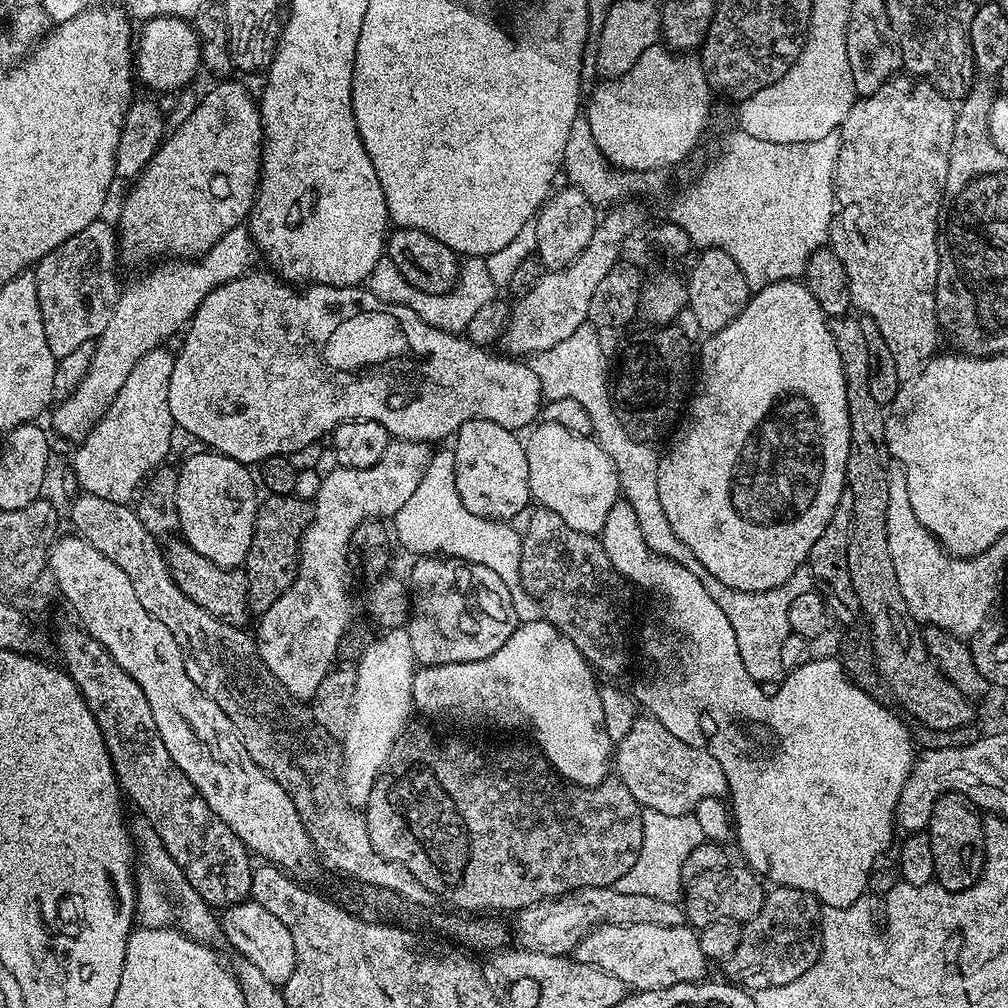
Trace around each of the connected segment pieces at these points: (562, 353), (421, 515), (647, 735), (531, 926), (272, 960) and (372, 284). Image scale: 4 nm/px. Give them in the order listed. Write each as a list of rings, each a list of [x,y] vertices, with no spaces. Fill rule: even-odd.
[[[585,322],[582,326],[578,326],[578,330],[574,330],[574,334],[570,334],[570,338],[558,342],[558,346],[550,346],[550,350],[542,350],[531,357],[532,369],[534,374],[538,374],[545,397],[548,400],[574,398],[582,406],[586,406],[586,412],[590,414],[592,422],[592,436],[614,462],[616,472],[620,476],[623,499],[632,504],[634,514],[638,514],[638,527],[642,529],[642,538],[646,538],[646,546],[656,555],[666,556],[669,560],[686,566],[690,570],[690,574],[694,574],[694,578],[698,578],[698,582],[702,582],[702,586],[706,586],[706,594],[710,594],[710,598],[714,598],[714,602],[718,602],[718,606],[722,606],[722,614],[726,614],[726,618],[730,618],[730,626],[734,626],[734,638],[738,638],[738,654],[742,654],[742,662],[748,673],[752,675],[753,680],[757,682],[779,681],[786,672],[782,666],[782,642],[786,642],[786,638],[790,635],[790,602],[794,602],[794,598],[798,598],[798,594],[813,591],[812,571],[805,566],[794,570],[794,574],[790,574],[790,578],[786,578],[786,582],[782,582],[782,586],[774,586],[765,592],[743,592],[737,588],[726,586],[726,582],[718,582],[718,578],[714,578],[714,574],[710,574],[710,570],[706,570],[706,566],[702,566],[702,562],[698,562],[698,558],[694,558],[694,554],[690,554],[690,546],[683,544],[674,535],[674,526],[670,526],[666,514],[662,514],[662,498],[658,498],[660,456],[658,452],[655,452],[657,449],[651,444],[643,444],[630,438],[618,422],[618,414],[612,405],[608,356],[604,353],[604,344],[600,341],[600,336],[601,333],[597,329]]]
[[[451,447],[433,451],[430,458],[430,466],[426,466],[426,474],[422,474],[422,482],[418,482],[418,487],[414,494],[410,494],[408,501],[398,510],[394,517],[394,540],[408,552],[413,552],[413,557],[452,557],[453,560],[464,560],[466,563],[477,563],[486,566],[487,569],[498,574],[499,578],[510,590],[510,602],[514,602],[517,621],[534,622],[541,619],[540,607],[534,598],[522,586],[522,574],[520,573],[520,563],[522,562],[522,542],[521,533],[512,529],[513,525],[499,520],[487,520],[478,514],[470,514],[466,506],[462,506],[462,498],[458,498],[458,486],[456,485],[456,475],[454,474],[454,451]]]
[[[647,714],[637,715],[632,729],[614,748],[614,772],[624,783],[626,790],[634,794],[641,808],[658,814],[695,813],[702,798],[724,798],[728,795],[726,774],[715,758],[706,750],[674,738],[662,722]]]
[[[609,886],[607,888],[579,888],[576,892],[568,892],[565,896],[557,896],[550,900],[539,900],[537,904],[531,904],[525,908],[519,909],[515,913],[514,918],[516,921],[511,921],[510,928],[514,933],[514,940],[519,947],[530,950],[531,952],[537,952],[538,954],[554,954],[555,956],[567,956],[575,953],[576,948],[582,942],[582,938],[585,934],[592,931],[594,928],[599,928],[602,924],[649,924],[650,926],[670,926],[671,928],[679,928],[685,923],[686,917],[684,909],[680,904],[674,902],[662,902],[662,898],[649,898],[647,894],[622,894],[615,888],[615,886]]]
[[[251,898],[242,904],[230,904],[223,909],[218,923],[223,937],[227,937],[244,955],[243,959],[249,964],[258,966],[258,970],[262,970],[262,978],[277,986],[283,986],[290,978],[290,974],[294,974],[296,965],[294,938],[290,938],[290,930],[286,930],[286,925],[278,918],[274,918],[274,914],[266,910],[266,906]]]
[[[483,256],[467,257],[460,269],[460,279],[457,280],[456,287],[439,296],[438,294],[426,294],[418,290],[418,286],[410,286],[410,282],[402,278],[402,273],[398,270],[398,266],[394,266],[394,262],[381,258],[374,266],[374,270],[370,270],[366,287],[370,294],[374,294],[382,302],[406,306],[414,310],[414,314],[418,314],[418,318],[422,318],[422,322],[430,326],[440,328],[444,332],[464,334],[470,326],[470,318],[474,318],[474,314],[478,314],[478,310],[482,310],[486,302],[497,299],[496,280],[492,277],[488,264],[489,261]]]

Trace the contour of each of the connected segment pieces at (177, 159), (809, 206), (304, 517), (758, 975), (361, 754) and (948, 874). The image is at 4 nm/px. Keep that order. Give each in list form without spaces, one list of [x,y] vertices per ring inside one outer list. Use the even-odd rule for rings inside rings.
[[[224,78],[219,82],[213,83],[210,94],[202,98],[202,102],[182,122],[182,126],[171,129],[165,135],[164,141],[160,143],[160,148],[148,159],[148,165],[141,170],[139,176],[131,181],[128,197],[124,200],[124,205],[120,208],[120,224],[118,223],[118,252],[121,257],[124,256],[132,264],[140,264],[143,260],[155,261],[157,258],[199,258],[222,238],[230,230],[241,227],[247,221],[248,213],[252,211],[252,204],[256,200],[256,187],[260,185],[260,156],[264,152],[264,131],[260,121],[260,110],[254,96],[251,96],[240,84],[235,84],[235,79]]]
[[[733,130],[724,140],[724,149],[721,150],[720,157],[673,202],[672,216],[670,216],[671,223],[677,224],[683,230],[686,230],[690,236],[690,242],[697,249],[717,248],[718,250],[726,250],[726,254],[730,254],[730,258],[734,258],[734,262],[738,262],[749,289],[755,290],[765,288],[767,284],[773,284],[774,282],[799,279],[803,275],[810,254],[816,252],[819,248],[825,247],[828,241],[828,230],[835,217],[836,209],[835,175],[840,144],[839,131],[831,132],[825,138],[813,142],[778,143],[762,142],[762,138],[750,138],[750,134]]]
[[[265,495],[256,509],[256,533],[250,542],[242,568],[248,573],[248,607],[263,614],[294,582],[296,564],[300,560],[300,536],[312,520],[309,501],[291,496]]]
[[[775,885],[765,895],[762,910],[741,927],[738,950],[726,961],[726,968],[733,972],[731,983],[755,994],[806,974],[821,957],[821,911],[816,896],[797,887]]]
[[[407,627],[389,628],[379,633],[377,640],[372,640],[364,648],[360,660],[355,661],[356,685],[354,686],[354,700],[352,713],[346,734],[342,738],[342,779],[344,792],[353,806],[363,806],[370,798],[370,790],[374,786],[376,776],[388,760],[394,742],[409,727],[408,719],[414,716],[412,702],[412,687],[417,662],[414,658],[414,646],[410,646],[410,634]]]
[[[948,792],[934,806],[926,829],[934,849],[935,883],[951,892],[970,890],[984,869],[984,822],[981,809],[961,792]]]

